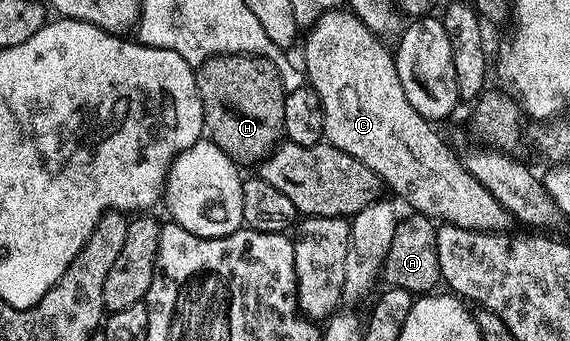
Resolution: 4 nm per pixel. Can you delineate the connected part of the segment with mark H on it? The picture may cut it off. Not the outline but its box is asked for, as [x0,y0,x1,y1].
[196,55,286,165]

